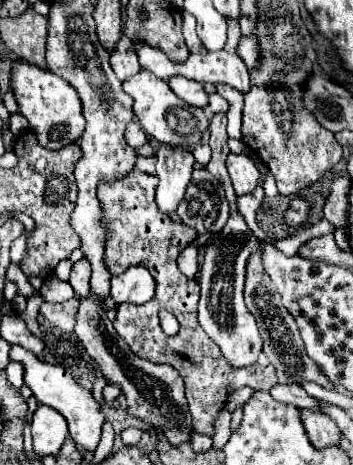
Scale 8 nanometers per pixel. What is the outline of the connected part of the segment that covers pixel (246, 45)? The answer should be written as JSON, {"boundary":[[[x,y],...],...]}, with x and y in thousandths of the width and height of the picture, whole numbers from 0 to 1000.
{"boundary":[[[722,75],[711,80],[683,80],[671,114],[683,118],[683,127],[694,131],[694,140],[711,148],[722,144],[722,135],[734,135],[734,101],[722,101]]]}

